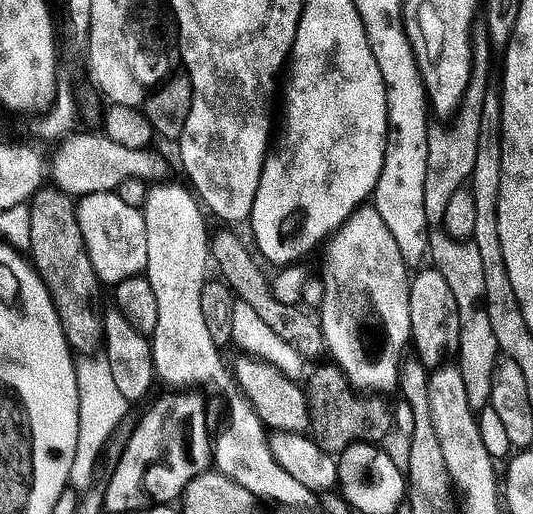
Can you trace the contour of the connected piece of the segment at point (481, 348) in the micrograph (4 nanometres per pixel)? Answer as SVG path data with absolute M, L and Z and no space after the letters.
M444 232L433 233L430 238L430 262L450 284L458 304L460 317L460 344L458 347L458 365L462 372L462 381L466 384L466 396L470 398L473 410L479 412L492 400L492 384L496 363L501 357L498 339L487 311L485 265L481 253L472 240L460 241Z

